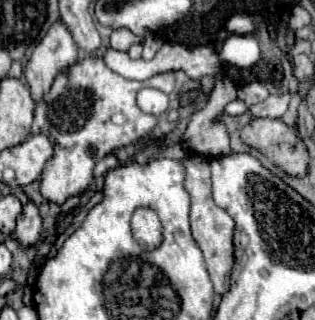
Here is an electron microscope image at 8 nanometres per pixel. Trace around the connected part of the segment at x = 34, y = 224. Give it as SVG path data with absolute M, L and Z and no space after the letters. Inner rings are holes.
M28 200L18 216L18 226L16 226L16 242L20 246L32 246L40 240L42 236L42 218L40 218L40 208L34 200Z

